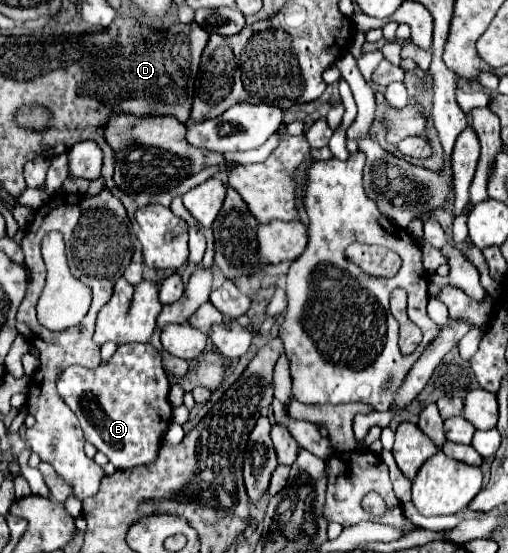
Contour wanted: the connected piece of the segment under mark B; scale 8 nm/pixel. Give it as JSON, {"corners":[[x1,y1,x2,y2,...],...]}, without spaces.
{"corners":[[149,341,147,343,119,345,115,355,109,359,109,363,101,363,95,369,85,369,79,365,67,367,63,371,63,377,59,377,57,391,63,397,63,401,77,415,81,429,85,433,85,439,91,445,95,445,97,451,105,453,117,469,145,465,157,457,161,437,171,423,171,405,167,401,169,381,167,381,167,375,163,371,161,355,155,347,151,347]]}

